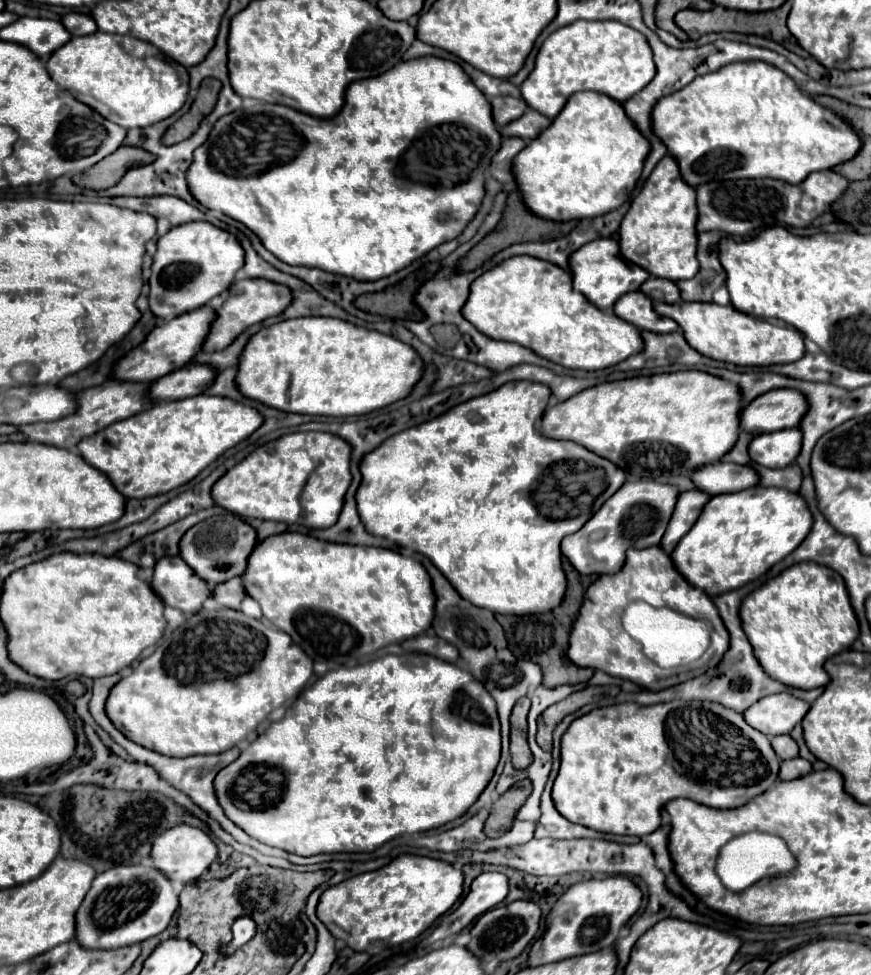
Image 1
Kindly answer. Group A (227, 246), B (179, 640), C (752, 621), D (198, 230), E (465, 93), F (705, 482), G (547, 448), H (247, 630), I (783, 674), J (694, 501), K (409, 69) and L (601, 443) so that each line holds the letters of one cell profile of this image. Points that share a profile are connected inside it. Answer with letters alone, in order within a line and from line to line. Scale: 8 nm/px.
A D
B H
C I
E K
F
G
J
L

